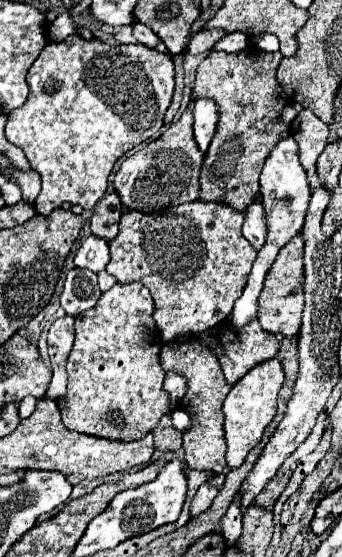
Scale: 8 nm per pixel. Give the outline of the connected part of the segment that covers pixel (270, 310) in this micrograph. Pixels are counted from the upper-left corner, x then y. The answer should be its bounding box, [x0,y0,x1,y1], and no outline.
[259,234,303,336]

